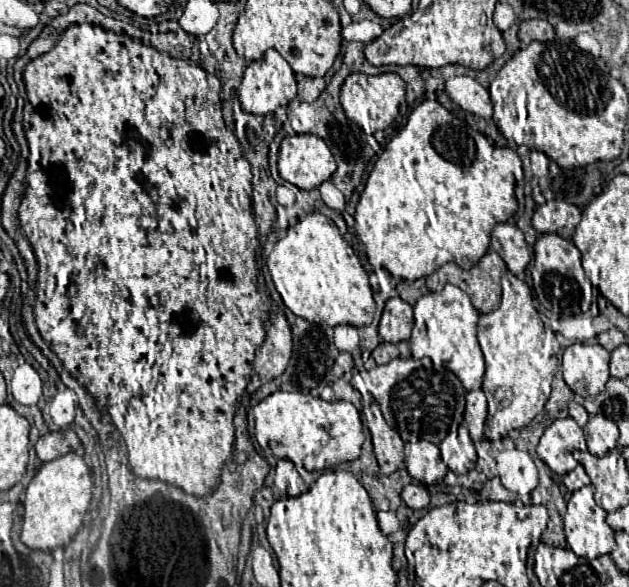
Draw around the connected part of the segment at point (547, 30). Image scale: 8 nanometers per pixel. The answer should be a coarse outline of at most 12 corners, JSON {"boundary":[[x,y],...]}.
{"boundary":[[525,20],[519,24],[519,40],[547,42],[555,30],[547,20]]}

